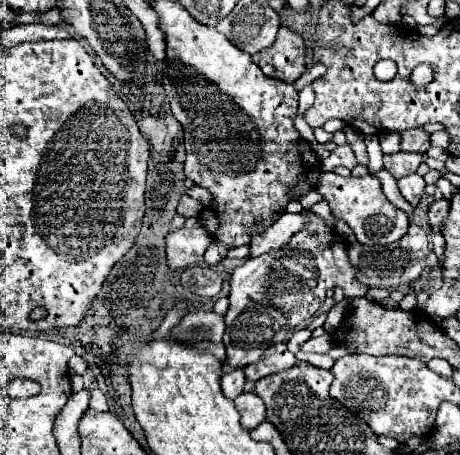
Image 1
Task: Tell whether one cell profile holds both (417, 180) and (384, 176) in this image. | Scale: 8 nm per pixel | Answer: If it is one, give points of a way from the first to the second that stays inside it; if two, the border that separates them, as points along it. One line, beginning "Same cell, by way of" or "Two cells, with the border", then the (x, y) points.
Two cells, with the border (398, 179), (398, 188), (401, 192), (401, 195), (403, 196), (403, 199), (409, 205), (412, 205), (414, 208)

